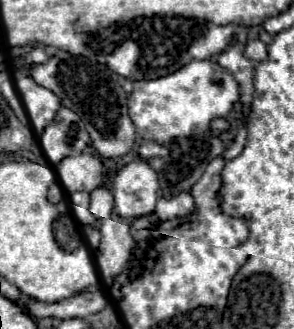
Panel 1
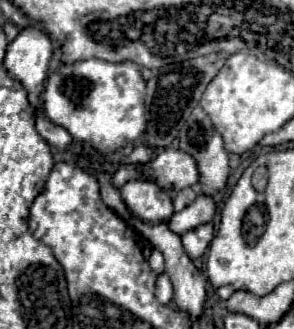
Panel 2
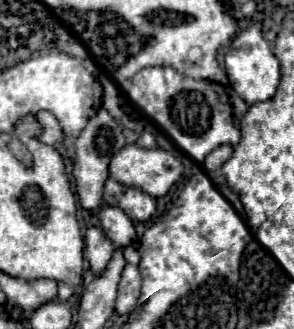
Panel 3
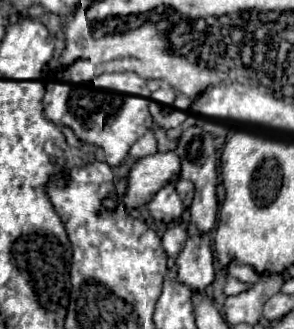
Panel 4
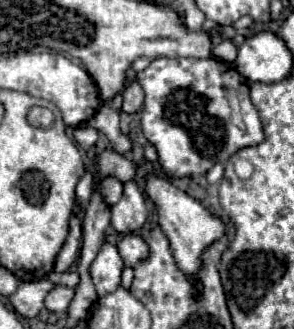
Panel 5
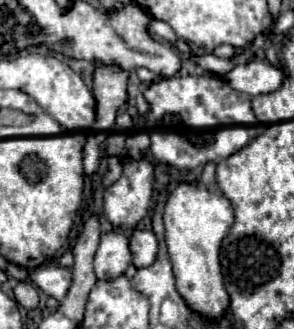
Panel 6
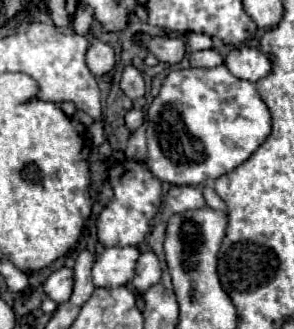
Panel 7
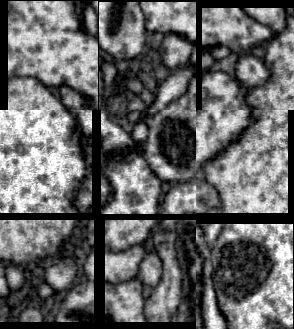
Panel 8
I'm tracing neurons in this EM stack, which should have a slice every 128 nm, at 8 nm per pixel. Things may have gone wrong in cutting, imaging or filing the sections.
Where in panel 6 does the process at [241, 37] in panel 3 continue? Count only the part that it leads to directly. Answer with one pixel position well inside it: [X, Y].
[258, 77]

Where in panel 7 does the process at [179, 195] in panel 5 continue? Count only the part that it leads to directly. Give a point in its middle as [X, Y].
[207, 319]

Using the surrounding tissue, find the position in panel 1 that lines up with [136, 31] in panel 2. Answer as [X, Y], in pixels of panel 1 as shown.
[136, 33]

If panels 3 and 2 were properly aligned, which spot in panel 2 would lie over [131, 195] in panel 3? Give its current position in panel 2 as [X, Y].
[164, 198]

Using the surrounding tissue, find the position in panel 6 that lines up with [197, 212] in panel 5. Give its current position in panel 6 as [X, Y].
[197, 200]

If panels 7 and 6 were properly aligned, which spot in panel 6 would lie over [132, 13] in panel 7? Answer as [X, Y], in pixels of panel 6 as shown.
[132, 26]

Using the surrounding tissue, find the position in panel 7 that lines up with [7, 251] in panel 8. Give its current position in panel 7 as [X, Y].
[12, 258]

